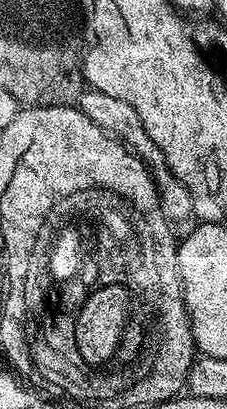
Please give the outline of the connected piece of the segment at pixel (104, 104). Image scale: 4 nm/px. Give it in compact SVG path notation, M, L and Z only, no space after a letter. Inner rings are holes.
M84 90L78 101L78 107L86 114L86 118L90 118L90 122L102 126L102 130L109 132L121 144L131 148L146 161L152 178L156 182L158 208L164 212L173 235L176 238L183 238L193 232L198 223L194 212L194 198L190 198L190 190L186 190L184 183L168 169L168 163L164 161L162 150L158 150L150 134L146 134L146 126L142 124L142 118L138 118L138 110L134 110L134 106L130 106L127 102L122 102L122 98L113 98L110 94L91 90Z

